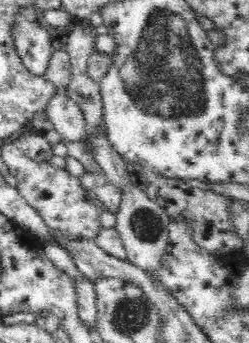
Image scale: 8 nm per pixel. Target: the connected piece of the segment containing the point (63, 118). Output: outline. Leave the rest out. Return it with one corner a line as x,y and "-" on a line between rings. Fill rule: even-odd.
65,88
57,90
57,94
49,100
45,111
63,141
82,140
85,126
84,116
77,103
66,97

